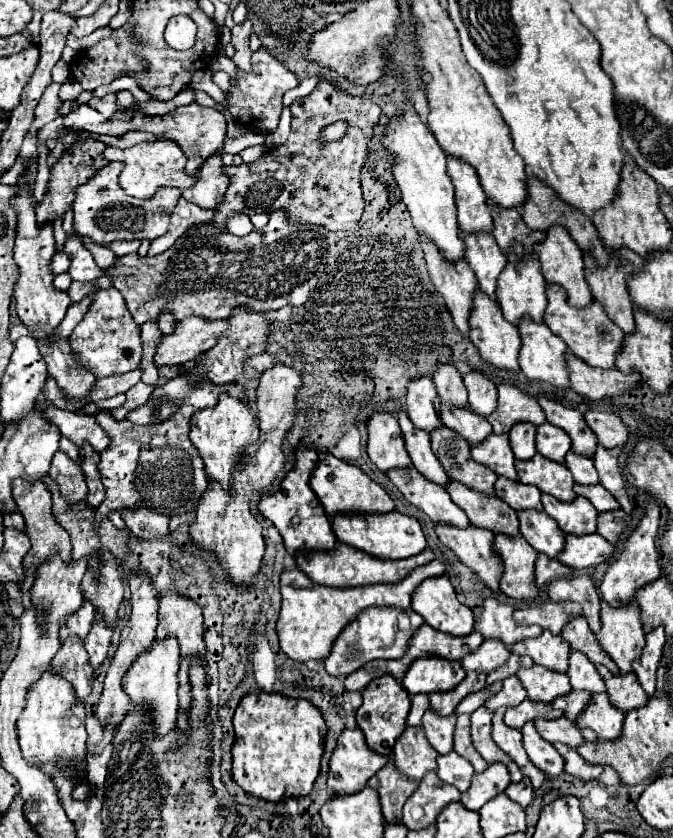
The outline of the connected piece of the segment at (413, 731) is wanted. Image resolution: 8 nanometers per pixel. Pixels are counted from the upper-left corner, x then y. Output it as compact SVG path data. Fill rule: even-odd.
M407 727L393 747L393 757L397 771L415 783L437 769L437 751L425 739L423 727Z

